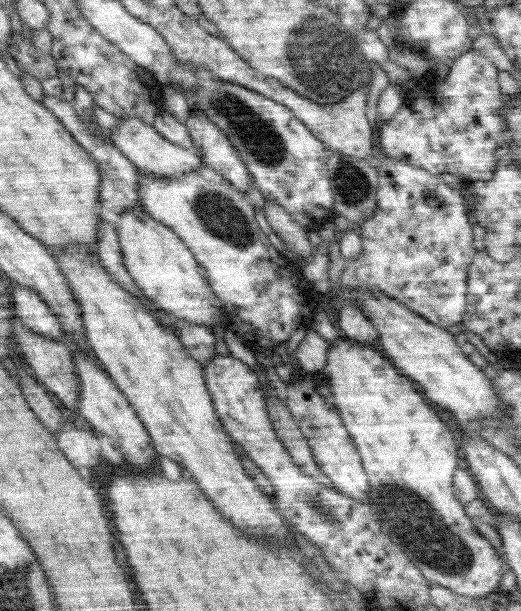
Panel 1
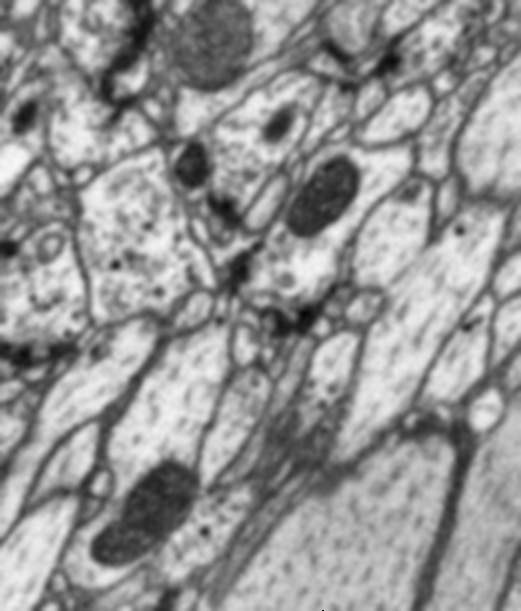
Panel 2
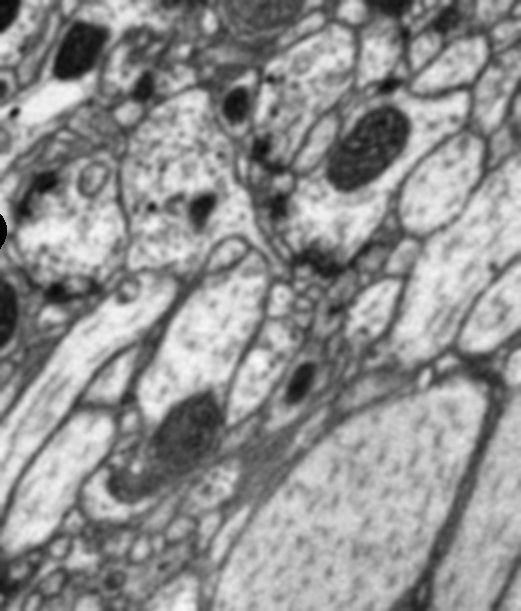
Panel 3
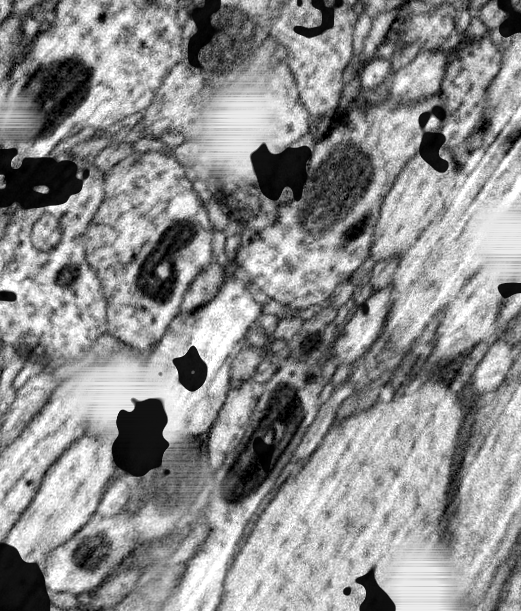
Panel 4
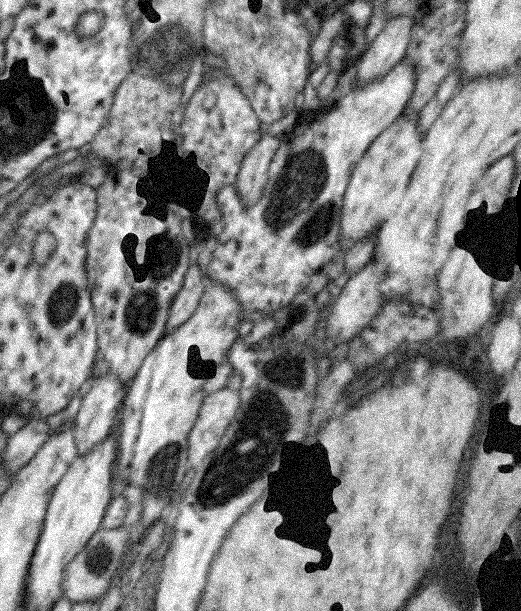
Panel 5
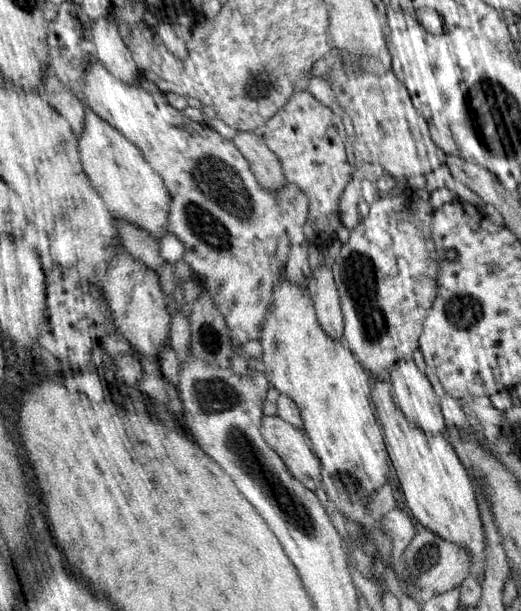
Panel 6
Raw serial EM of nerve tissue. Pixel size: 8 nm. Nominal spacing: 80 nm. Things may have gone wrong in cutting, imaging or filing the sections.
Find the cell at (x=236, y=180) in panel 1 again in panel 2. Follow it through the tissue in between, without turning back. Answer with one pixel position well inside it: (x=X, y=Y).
(x=338, y=99)

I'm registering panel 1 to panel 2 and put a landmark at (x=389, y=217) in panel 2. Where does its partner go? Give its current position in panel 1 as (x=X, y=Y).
(x=157, y=237)

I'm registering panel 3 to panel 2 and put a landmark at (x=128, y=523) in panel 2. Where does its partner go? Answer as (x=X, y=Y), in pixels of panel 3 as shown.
(x=148, y=464)

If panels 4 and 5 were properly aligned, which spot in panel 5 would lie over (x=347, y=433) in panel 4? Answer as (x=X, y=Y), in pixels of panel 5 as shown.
(x=345, y=439)

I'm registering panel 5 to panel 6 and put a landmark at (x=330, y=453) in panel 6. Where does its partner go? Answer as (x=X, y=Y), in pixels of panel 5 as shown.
(x=177, y=430)

